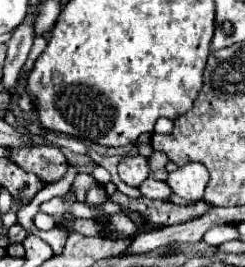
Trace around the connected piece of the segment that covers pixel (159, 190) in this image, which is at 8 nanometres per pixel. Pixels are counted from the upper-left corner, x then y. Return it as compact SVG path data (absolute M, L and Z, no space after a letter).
M152 177L146 179L146 183L142 183L138 187L138 191L144 195L144 197L152 197L152 199L170 199L172 193L170 193L170 187L166 187L164 181L156 181Z

